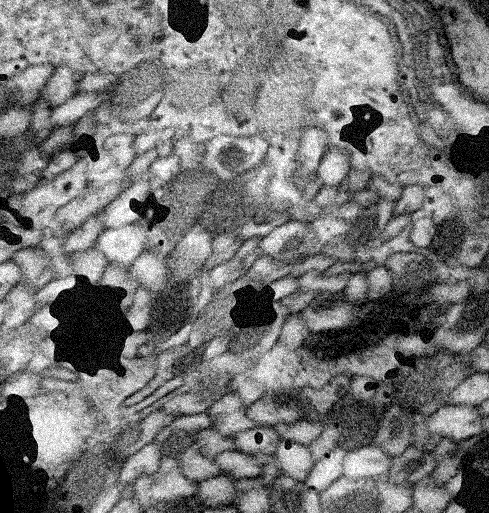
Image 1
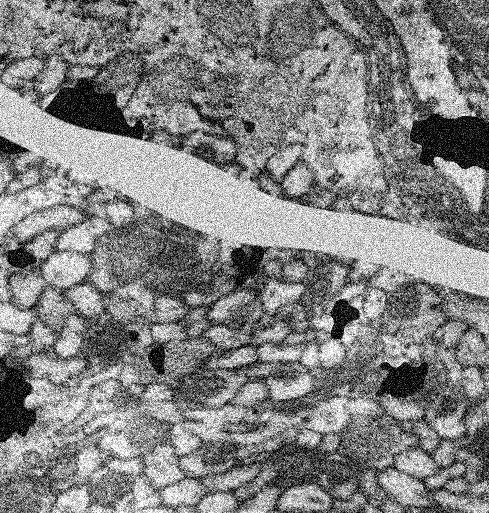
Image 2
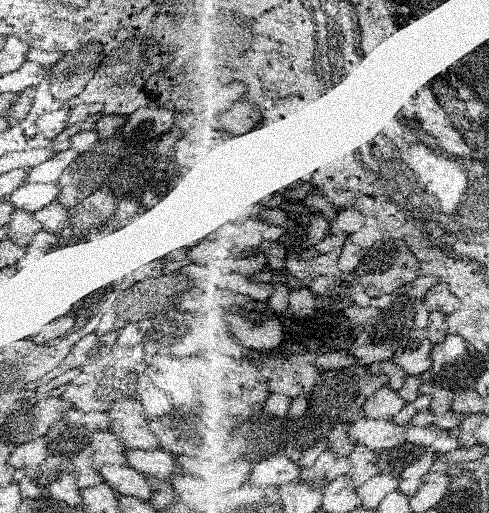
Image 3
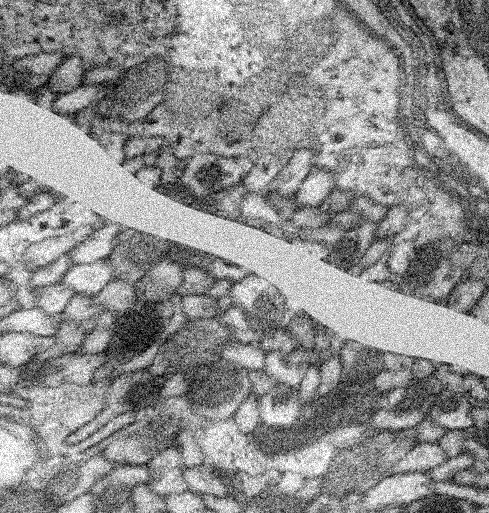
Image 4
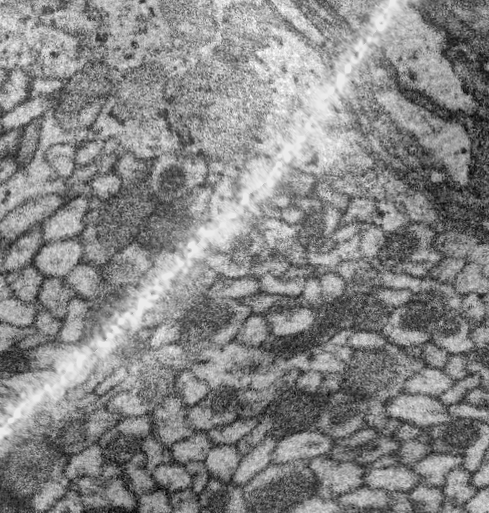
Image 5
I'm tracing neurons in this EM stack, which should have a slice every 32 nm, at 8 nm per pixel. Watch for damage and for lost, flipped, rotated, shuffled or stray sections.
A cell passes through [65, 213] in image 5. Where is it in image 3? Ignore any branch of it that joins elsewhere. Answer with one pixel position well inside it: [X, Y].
[46, 173]

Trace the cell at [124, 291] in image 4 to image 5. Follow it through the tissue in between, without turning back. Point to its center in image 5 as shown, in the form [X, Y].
[86, 280]

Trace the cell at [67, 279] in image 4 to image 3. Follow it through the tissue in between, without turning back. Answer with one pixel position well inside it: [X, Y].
[33, 197]

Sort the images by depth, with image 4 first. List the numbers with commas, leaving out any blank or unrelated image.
4, 1, 5, 2, 3

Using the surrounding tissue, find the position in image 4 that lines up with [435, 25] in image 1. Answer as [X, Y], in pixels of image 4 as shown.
[436, 59]

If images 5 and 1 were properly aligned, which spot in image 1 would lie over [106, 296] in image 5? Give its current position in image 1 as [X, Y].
[173, 288]

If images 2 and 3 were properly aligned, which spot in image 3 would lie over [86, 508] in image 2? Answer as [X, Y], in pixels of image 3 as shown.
[41, 463]

